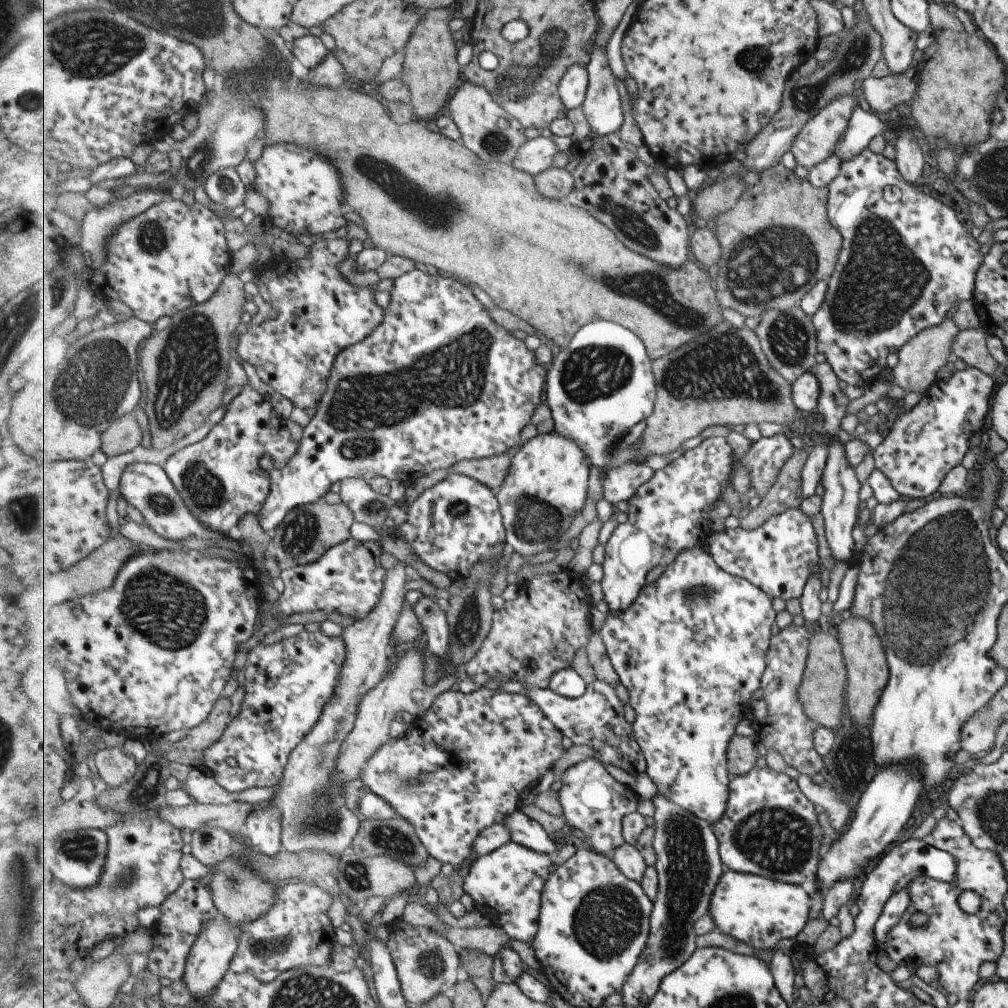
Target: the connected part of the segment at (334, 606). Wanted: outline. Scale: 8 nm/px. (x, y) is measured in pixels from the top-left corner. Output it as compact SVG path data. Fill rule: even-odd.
M350 538L330 548L317 562L284 569L285 589L274 607L278 614L287 616L323 610L362 621L372 614L377 604L381 604L387 571L379 563L379 551L374 542L363 543Z

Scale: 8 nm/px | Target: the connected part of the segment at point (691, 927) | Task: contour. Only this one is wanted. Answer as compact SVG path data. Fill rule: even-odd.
M657 793L649 798L655 812L650 819L655 824L655 848L659 854L657 872L659 872L660 888L652 914L652 928L648 938L648 946L637 964L636 971L629 976L623 988L625 1007L648 1007L659 990L663 979L683 966L689 957L698 949L698 934L695 924L710 912L711 898L721 877L726 871L720 855L720 844L714 827L697 818L693 812L685 810L679 804L663 798Z

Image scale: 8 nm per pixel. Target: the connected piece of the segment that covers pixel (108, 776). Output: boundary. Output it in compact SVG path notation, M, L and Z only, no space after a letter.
M103 748L95 755L95 765L94 771L108 787L121 786L139 770L137 760L123 748Z

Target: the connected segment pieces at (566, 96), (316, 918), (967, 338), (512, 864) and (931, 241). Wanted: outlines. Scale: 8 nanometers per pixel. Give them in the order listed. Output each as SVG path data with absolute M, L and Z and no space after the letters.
M575 64L565 73L561 80L560 94L567 109L579 108L585 102L589 86L587 66Z
M289 882L277 888L277 906L261 920L245 923L237 930L240 946L233 957L230 969L237 974L249 971L260 981L273 982L289 968L331 968L336 942L329 920L332 895L313 882Z
M981 326L959 331L959 334L953 338L952 359L957 357L963 360L966 366L977 368L988 375L993 374L997 362L987 352L985 336L987 336L986 331Z
M510 840L509 844L478 857L471 864L469 876L464 879L464 892L487 916L497 916L495 922L507 935L531 946L539 932L545 884L552 875L549 874L551 857L554 859L547 852L537 852Z
M867 147L863 148L857 156L853 156L851 160L841 161L837 176L827 184L826 188L829 188L829 216L833 216L833 224L837 224L837 228L841 228L840 235L845 236L845 248L840 248L841 264L837 264L837 272L833 272L833 280L825 280L826 291L823 304L810 317L812 326L815 328L815 346L816 350L825 356L826 363L831 366L833 374L839 380L843 380L845 384L863 387L877 379L885 370L885 357L889 352L896 353L912 336L921 330L939 324L945 318L945 314L949 312L953 302L957 302L957 300L971 301L971 296L974 296L977 268L981 266L983 254L979 252L976 240L971 238L959 223L953 209L930 197L926 190L917 190L915 186L907 184L895 168L894 161L890 161L881 154L872 153Z

